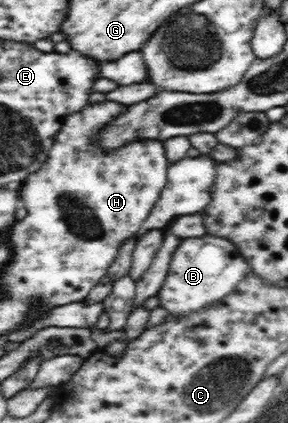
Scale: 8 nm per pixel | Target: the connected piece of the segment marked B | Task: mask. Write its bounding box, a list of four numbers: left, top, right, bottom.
[156,234,251,317]

